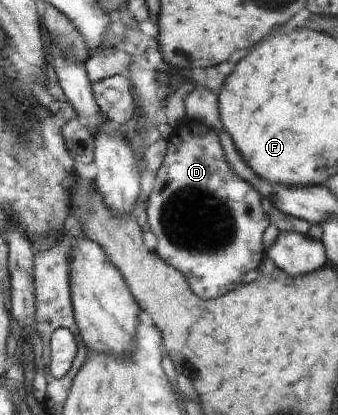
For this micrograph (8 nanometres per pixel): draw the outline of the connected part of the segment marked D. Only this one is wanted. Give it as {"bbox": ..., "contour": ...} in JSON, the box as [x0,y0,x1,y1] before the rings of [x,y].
{"bbox":[145,120,270,300],"contour":[[[187,120],[173,130],[161,168],[157,171],[151,192],[145,195],[148,224],[157,237],[159,258],[174,266],[189,283],[191,292],[201,300],[216,299],[235,290],[245,274],[259,268],[265,257],[263,232],[270,218],[261,203],[261,196],[253,185],[243,180],[227,162],[218,134],[198,121]]]}

